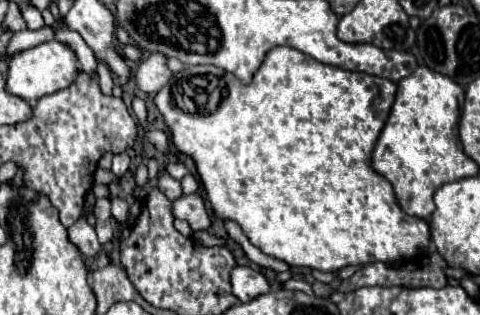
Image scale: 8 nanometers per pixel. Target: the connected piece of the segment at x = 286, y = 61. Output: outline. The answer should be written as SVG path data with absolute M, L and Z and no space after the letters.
M278 45L266 53L264 63L256 71L250 85L242 85L242 81L238 81L234 75L230 75L214 65L184 67L182 71L174 73L172 79L156 93L154 105L160 111L160 115L164 117L166 127L170 129L170 139L172 139L174 147L180 153L194 159L196 171L198 171L200 181L206 189L206 195L208 195L208 201L212 205L216 219L236 221L240 225L242 233L250 239L250 243L254 247L258 247L264 255L270 255L274 259L288 263L290 267L336 271L346 265L366 265L366 263L376 263L376 261L388 263L388 261L396 261L398 257L410 257L410 255L416 255L420 249L424 249L430 243L428 223L424 219L406 215L396 203L392 185L370 167L370 155L372 155L374 143L376 143L386 119L388 119L388 113L394 103L394 95L396 95L396 83L390 79L324 65L324 63L312 59L310 55L304 55L292 47Z

